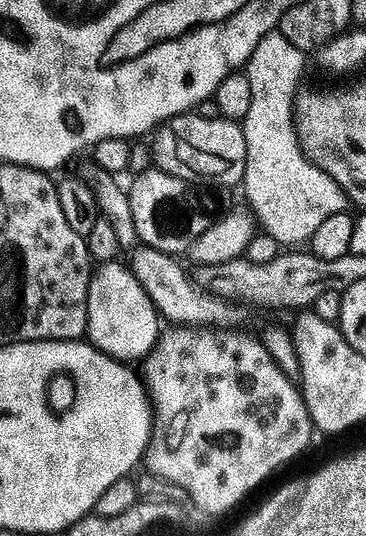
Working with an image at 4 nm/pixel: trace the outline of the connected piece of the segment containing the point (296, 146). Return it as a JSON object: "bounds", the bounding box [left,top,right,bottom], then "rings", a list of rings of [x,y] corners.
{"bounds":[242,31,346,247],"rings":[[[273,31],[267,33],[258,43],[258,47],[252,50],[252,57],[249,59],[246,66],[246,76],[250,83],[252,102],[250,103],[250,111],[244,116],[242,122],[242,128],[246,135],[246,175],[242,182],[242,190],[244,189],[245,195],[248,196],[249,203],[252,204],[253,210],[251,209],[251,212],[258,222],[259,228],[261,225],[278,244],[286,245],[284,247],[296,247],[296,239],[302,239],[302,247],[307,246],[309,242],[311,242],[312,236],[318,231],[318,227],[322,227],[322,223],[326,223],[326,219],[343,213],[346,209],[346,198],[343,189],[340,188],[338,183],[334,183],[334,179],[330,179],[330,175],[326,175],[304,154],[304,148],[300,145],[300,141],[294,141],[294,137],[292,137],[292,133],[296,129],[290,129],[290,121],[297,121],[296,102],[302,92],[302,86],[300,86],[300,84],[304,81],[304,61],[306,61],[306,55],[302,50],[294,47],[294,45],[286,39],[286,36],[279,31]]]}

